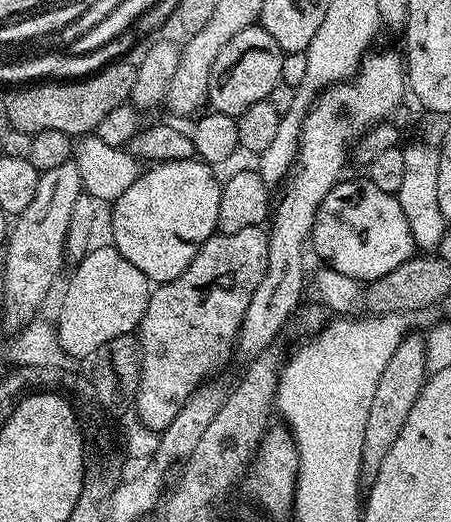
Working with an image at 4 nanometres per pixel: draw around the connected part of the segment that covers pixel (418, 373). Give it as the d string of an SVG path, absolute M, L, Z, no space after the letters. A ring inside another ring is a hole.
M407 335L400 343L400 347L392 351L392 359L388 359L384 372L380 374L380 383L376 383L376 395L372 395L372 407L368 411L368 427L364 427L363 478L372 479L376 476L384 455L388 455L392 443L396 443L396 435L400 435L400 427L404 427L424 387L428 376L425 345L426 342L421 336Z

